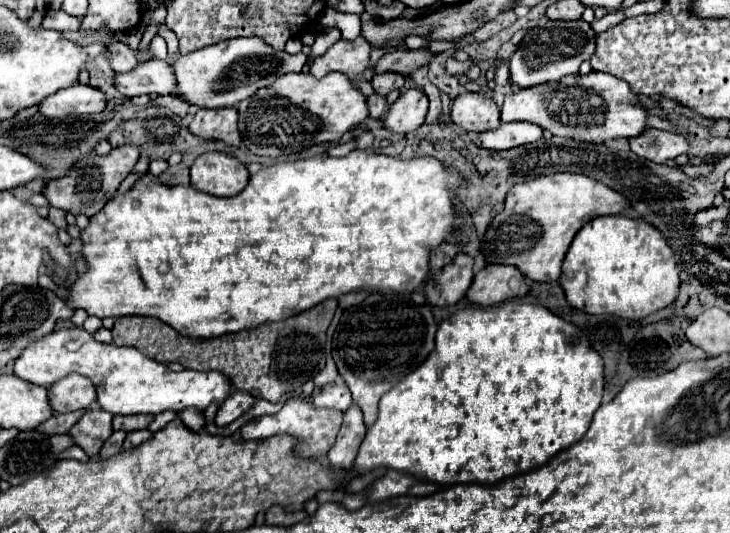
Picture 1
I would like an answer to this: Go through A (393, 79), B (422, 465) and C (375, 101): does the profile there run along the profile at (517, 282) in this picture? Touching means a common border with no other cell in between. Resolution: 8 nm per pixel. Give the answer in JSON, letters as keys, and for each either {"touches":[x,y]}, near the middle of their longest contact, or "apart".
{"A":"apart","B":{"touches":[498,303]},"C":"apart"}

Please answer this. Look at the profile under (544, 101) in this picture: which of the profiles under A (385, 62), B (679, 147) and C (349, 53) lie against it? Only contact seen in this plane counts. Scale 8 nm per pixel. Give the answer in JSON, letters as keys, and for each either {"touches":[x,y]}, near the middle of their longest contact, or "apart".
{"A":"apart","B":{"touches":[638,134]},"C":"apart"}

